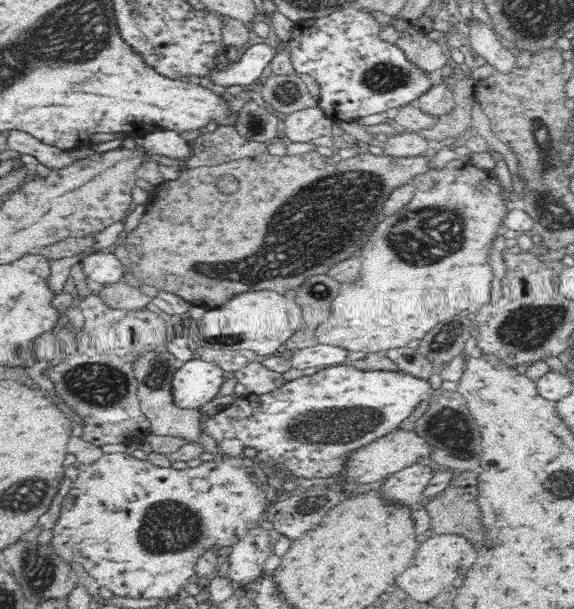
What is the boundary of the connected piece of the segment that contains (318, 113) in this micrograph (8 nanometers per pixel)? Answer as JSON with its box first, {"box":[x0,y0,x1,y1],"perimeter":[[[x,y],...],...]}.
{"box":[283,105,338,149],"perimeter":[[[308,105],[285,115],[283,130],[292,142],[309,142],[336,149],[338,144],[332,134],[333,120],[322,105]]]}

